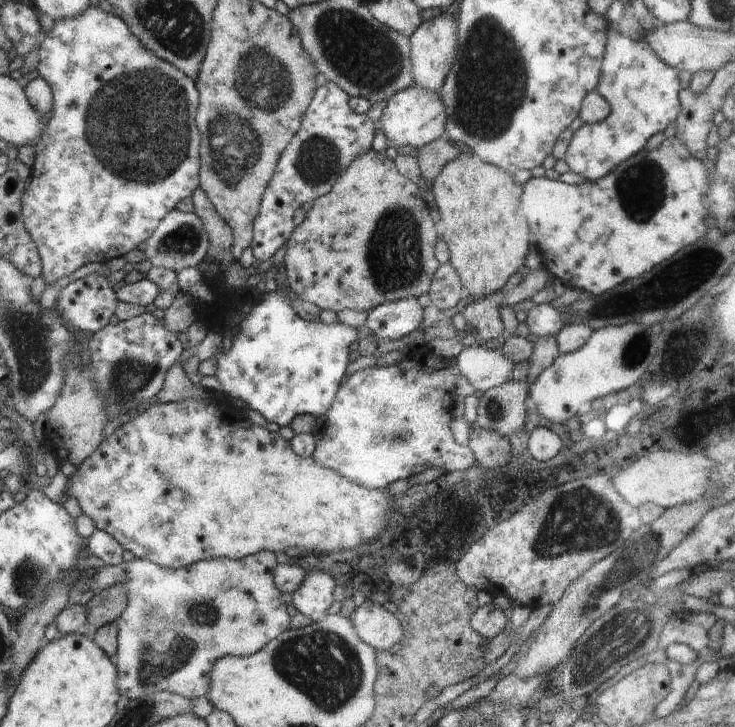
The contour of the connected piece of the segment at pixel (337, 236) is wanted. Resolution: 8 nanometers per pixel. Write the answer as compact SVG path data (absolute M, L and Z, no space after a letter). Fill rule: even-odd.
M370 149L368 152L363 152L357 156L349 165L348 168L338 177L334 183L332 190L324 196L317 198L307 207L305 219L300 225L296 225L291 232L288 240L288 249L284 256L286 278L288 279L289 287L294 290L298 298L308 300L312 304L316 304L318 308L326 310L334 310L340 312L345 308L353 308L354 310L370 312L379 304L394 302L402 299L417 298L429 292L430 285L433 282L434 273L440 266L435 255L435 246L438 242L440 234L438 220L432 209L421 197L418 190L418 185L413 180L406 178L395 165L395 162L386 157L385 152L375 151Z

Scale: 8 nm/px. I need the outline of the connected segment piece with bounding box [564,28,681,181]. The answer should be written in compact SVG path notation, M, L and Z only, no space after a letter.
M607 29L607 43L597 91L604 100L608 101L611 111L602 122L585 123L573 132L564 158L570 166L570 171L580 174L586 181L595 181L606 176L621 162L644 149L644 145L653 134L664 131L668 124L675 121L680 114L679 92L681 88L678 74L677 69L657 57L654 49L644 38L634 40L616 29Z

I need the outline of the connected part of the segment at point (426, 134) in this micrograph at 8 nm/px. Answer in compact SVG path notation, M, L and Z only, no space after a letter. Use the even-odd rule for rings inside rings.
M410 87L407 90L394 93L384 104L380 118L380 129L383 130L388 146L398 149L399 146L412 146L417 149L435 141L446 134L445 104L440 90Z

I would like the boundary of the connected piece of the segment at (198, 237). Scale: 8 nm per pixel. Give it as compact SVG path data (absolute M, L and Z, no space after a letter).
M171 210L158 224L156 230L144 241L144 254L153 266L169 268L175 273L188 266L198 267L209 253L209 236L203 220L195 213Z

